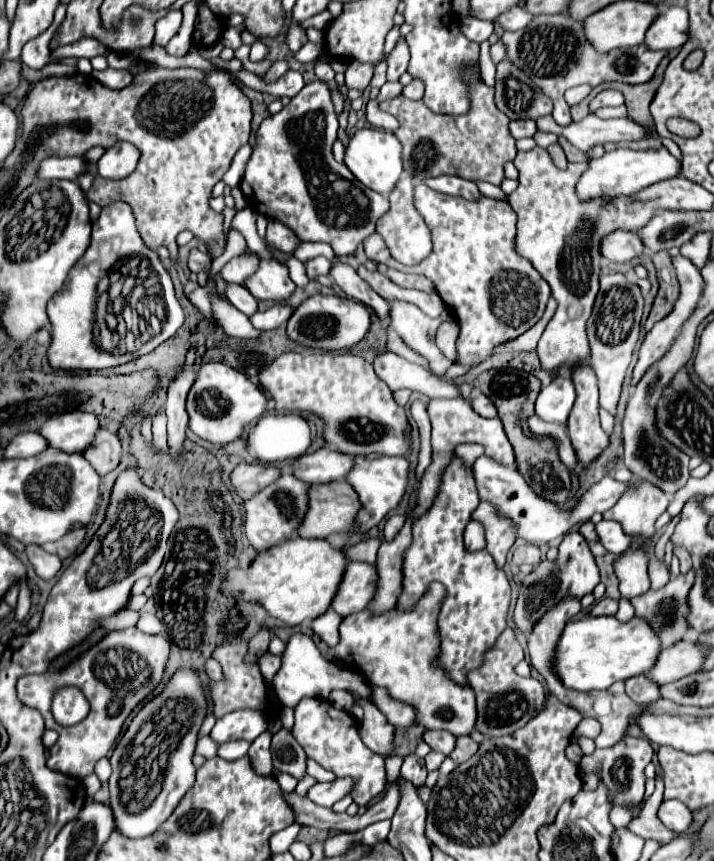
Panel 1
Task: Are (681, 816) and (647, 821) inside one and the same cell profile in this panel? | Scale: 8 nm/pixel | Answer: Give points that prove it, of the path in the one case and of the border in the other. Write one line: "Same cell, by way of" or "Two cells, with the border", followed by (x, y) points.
Two cells, with the border (664, 800), (663, 803), (661, 803), (661, 806), (658, 810), (660, 822), (663, 823), (665, 827), (672, 829), (677, 835)

